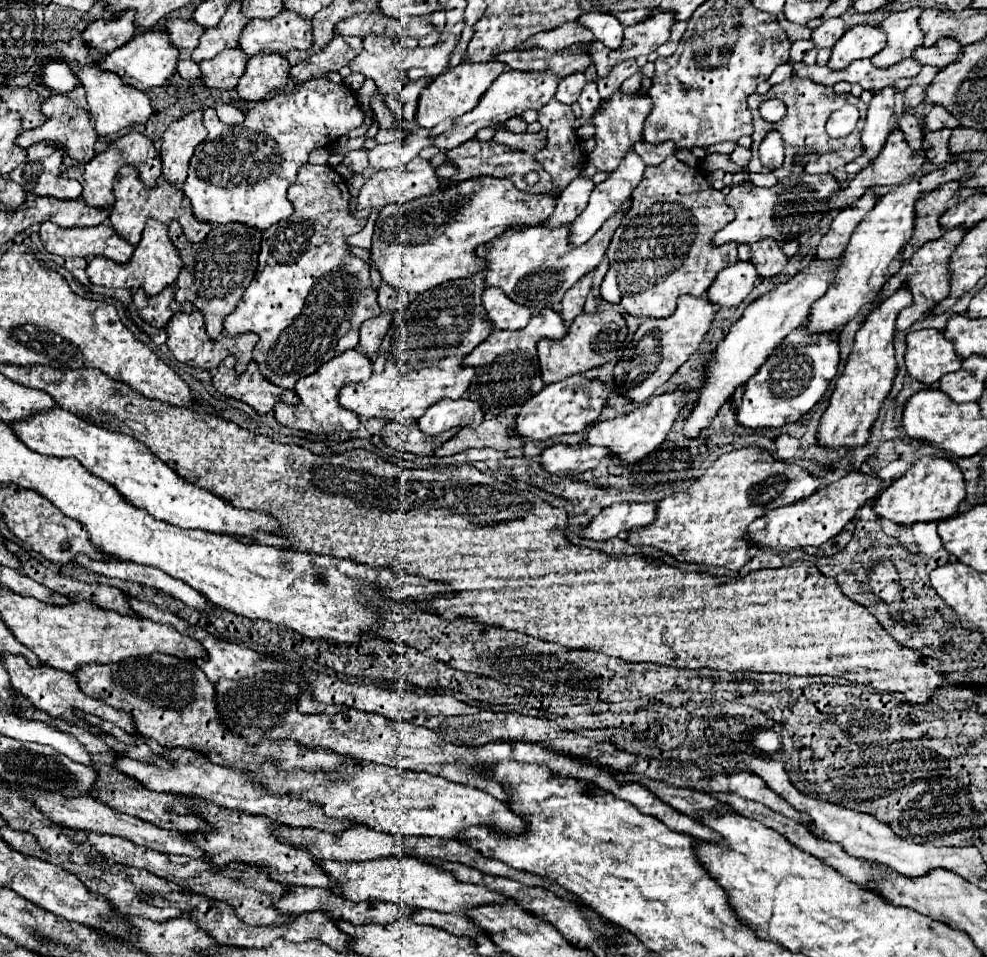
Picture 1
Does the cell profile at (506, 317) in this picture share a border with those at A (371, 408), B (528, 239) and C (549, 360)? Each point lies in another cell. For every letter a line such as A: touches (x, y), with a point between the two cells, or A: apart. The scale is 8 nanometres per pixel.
A: touches (485, 308)
B: touches (511, 298)
C: apart

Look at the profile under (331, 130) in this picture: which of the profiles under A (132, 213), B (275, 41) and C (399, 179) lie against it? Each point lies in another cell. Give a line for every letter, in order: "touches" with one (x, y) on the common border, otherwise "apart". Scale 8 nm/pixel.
A: touches (192, 208)
B: apart
C: apart

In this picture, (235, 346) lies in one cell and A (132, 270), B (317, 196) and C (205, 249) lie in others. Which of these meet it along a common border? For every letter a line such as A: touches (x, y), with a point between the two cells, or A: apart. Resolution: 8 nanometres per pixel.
A: apart
B: touches (242, 334)
C: touches (205, 327)

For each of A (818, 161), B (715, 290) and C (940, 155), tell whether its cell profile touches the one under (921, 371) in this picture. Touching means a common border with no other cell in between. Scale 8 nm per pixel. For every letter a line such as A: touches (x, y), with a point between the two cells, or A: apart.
A: apart
B: apart
C: apart

